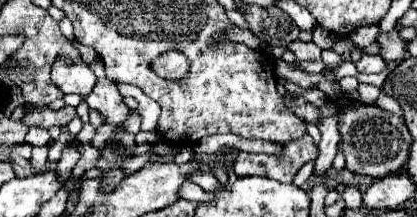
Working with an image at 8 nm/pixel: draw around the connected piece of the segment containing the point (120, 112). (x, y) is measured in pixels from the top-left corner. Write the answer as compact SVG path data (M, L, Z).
M98 79L92 93L86 97L86 103L90 109L102 113L110 125L120 125L130 115L130 109L124 105L116 83L110 79Z

